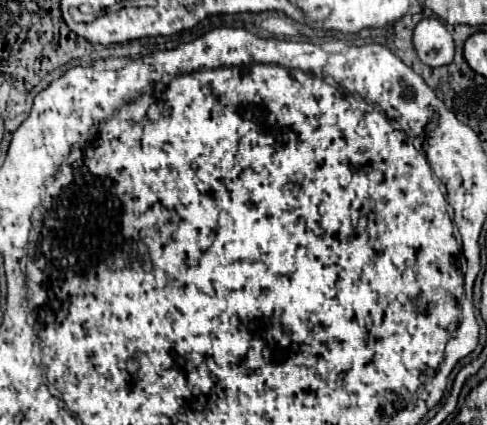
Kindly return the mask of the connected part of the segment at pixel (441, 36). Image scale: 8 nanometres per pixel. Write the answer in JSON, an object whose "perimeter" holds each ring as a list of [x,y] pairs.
{"perimeter":[[[421,19],[413,31],[413,45],[419,59],[429,67],[449,65],[453,61],[453,37],[439,19]]]}

